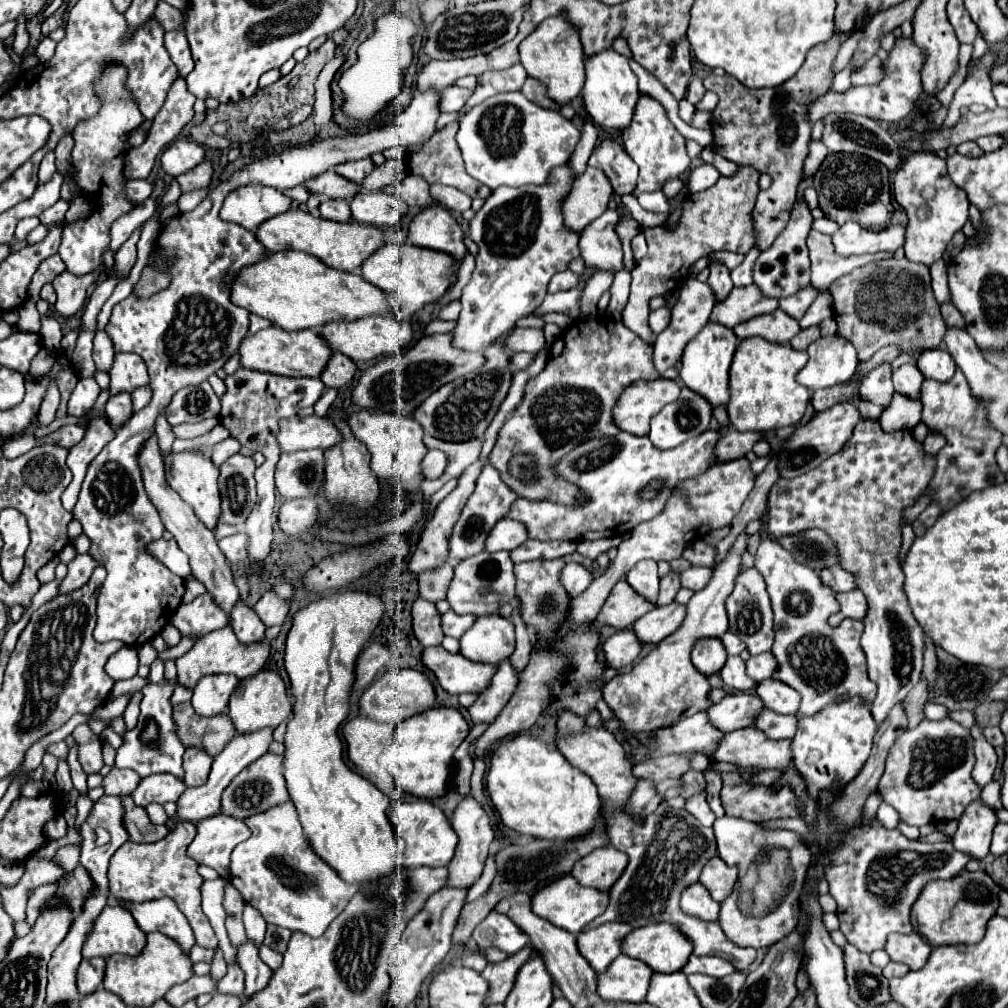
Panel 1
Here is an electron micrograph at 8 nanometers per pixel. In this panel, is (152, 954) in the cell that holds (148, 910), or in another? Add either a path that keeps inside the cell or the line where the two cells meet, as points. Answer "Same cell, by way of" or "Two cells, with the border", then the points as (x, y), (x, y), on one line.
Two cells, with the border (147, 934), (161, 932), (163, 935), (178, 941), (179, 945), (185, 950), (185, 953), (189, 954)

